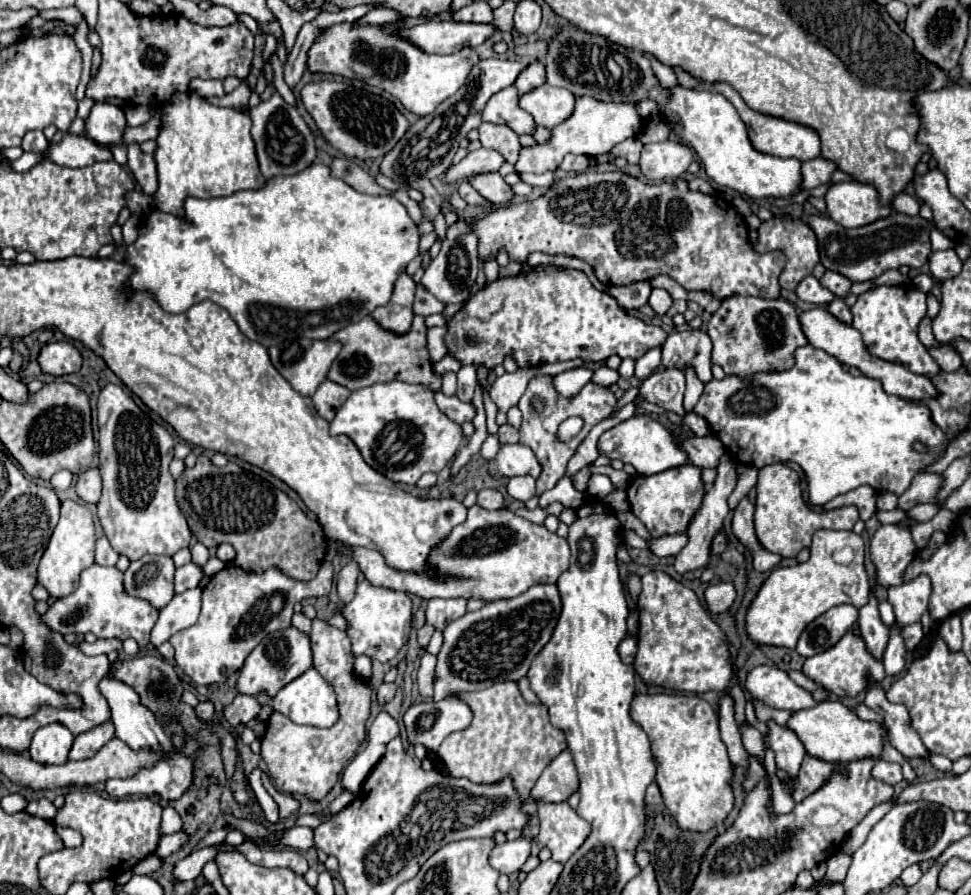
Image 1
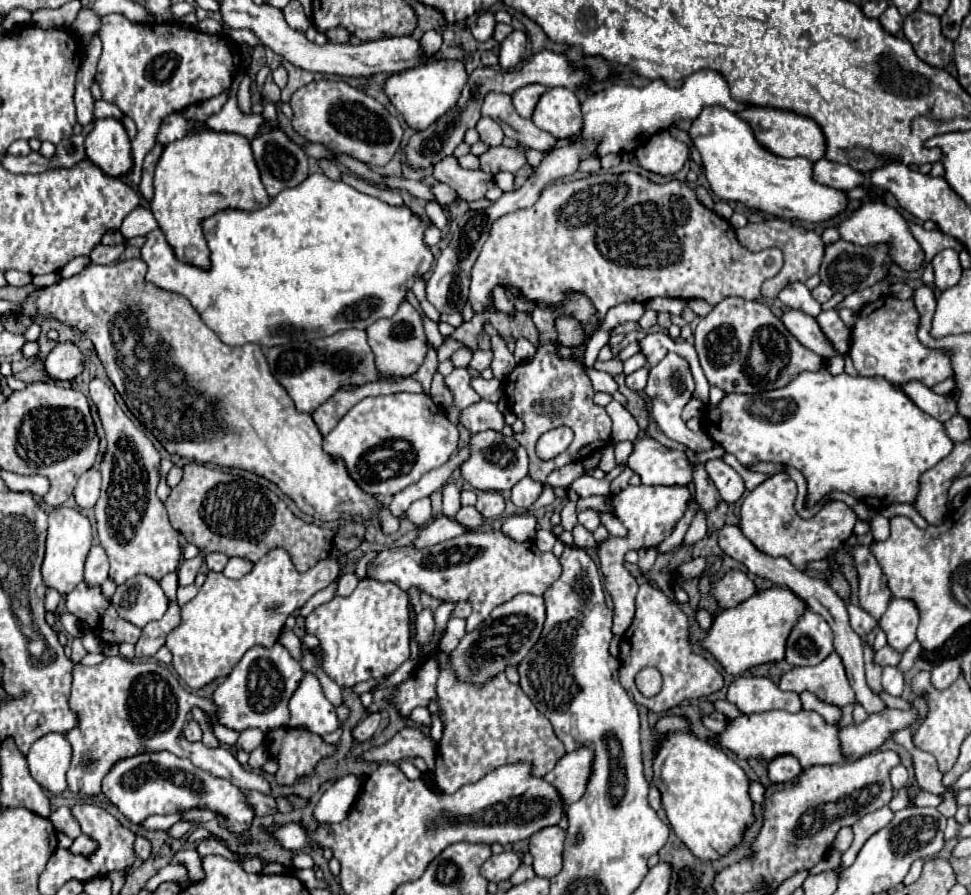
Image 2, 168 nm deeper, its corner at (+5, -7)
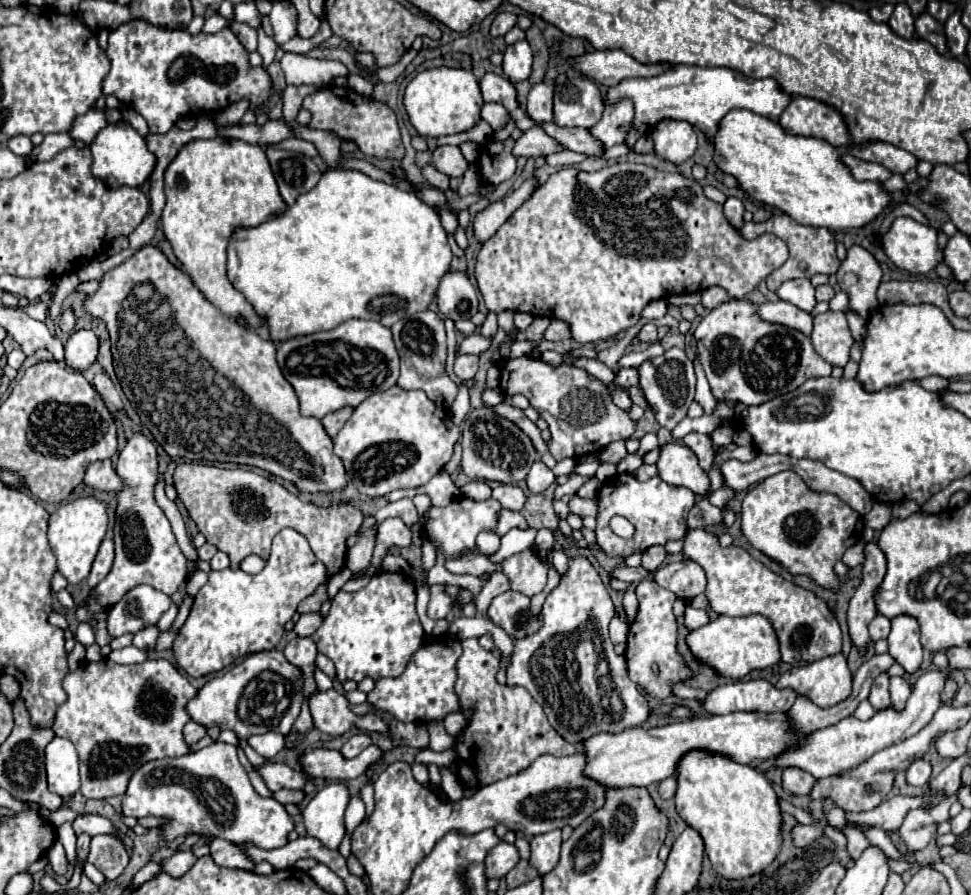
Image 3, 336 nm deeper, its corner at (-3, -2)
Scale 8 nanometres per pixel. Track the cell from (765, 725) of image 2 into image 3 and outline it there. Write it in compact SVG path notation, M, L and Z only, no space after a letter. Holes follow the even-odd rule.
M732 712L724 716L690 718L658 728L628 728L620 734L596 734L584 742L586 768L584 774L596 782L612 788L624 786L650 786L676 774L676 766L688 750L706 750L722 754L738 764L754 764L774 758L786 748L798 744L800 734L790 730L786 714L764 712Z

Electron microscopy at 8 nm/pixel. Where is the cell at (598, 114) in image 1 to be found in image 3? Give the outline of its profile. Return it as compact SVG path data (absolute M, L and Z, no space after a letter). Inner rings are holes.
M682 64L654 78L630 78L620 82L618 86L612 86L606 94L606 104L616 102L620 98L634 100L634 108L636 108L634 126L628 132L626 146L634 146L636 138L640 134L650 132L656 126L656 122L660 122L662 118L688 120L692 126L700 128L706 134L706 140L712 144L716 138L720 120L730 110L734 108L750 110L754 114L760 114L764 118L778 122L780 114L786 110L786 106L792 100L792 96L784 92L774 78L752 80L730 68L700 68L700 66L682 66Z

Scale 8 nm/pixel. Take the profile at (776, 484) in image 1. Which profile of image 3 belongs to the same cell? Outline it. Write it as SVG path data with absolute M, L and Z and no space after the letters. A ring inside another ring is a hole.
M792 470L766 478L750 490L742 502L742 534L756 550L778 562L790 574L806 574L818 586L834 592L840 590L840 578L834 574L834 564L850 546L860 542L862 528L864 520L856 510L836 494L810 490Z

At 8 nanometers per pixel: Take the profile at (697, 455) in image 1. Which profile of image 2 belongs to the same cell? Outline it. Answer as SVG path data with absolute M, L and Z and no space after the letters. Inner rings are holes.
M710 459L704 467L726 503L734 503L742 497L744 481L730 465L726 465L722 459Z

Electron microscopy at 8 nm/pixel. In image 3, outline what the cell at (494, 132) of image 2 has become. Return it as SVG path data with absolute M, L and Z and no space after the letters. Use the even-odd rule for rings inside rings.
M484 104L482 106L482 120L492 126L492 130L500 130L508 124L510 114L502 104Z

